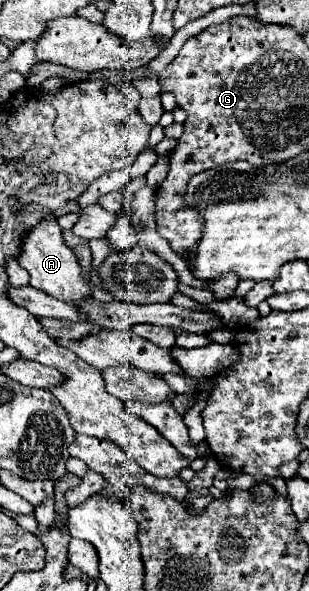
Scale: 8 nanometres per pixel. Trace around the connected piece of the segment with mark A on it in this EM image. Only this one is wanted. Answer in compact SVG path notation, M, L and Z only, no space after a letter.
M47 216L47 220L41 220L35 228L31 228L31 232L25 236L25 240L21 244L21 254L19 254L17 262L29 272L31 286L43 290L45 294L49 294L57 300L77 304L83 298L89 298L89 286L81 278L81 266L77 262L77 256L73 254L71 248L65 246L65 242L61 238L61 228L59 228L55 216Z

